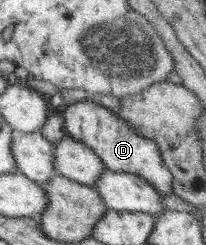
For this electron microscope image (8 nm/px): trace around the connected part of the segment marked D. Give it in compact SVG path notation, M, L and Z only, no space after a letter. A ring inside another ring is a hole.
M82 100L68 106L64 118L68 135L92 148L101 157L106 170L136 175L152 184L162 194L170 194L173 191L172 172L166 163L162 163L161 151L157 144L145 136L138 135L117 113L92 101Z

